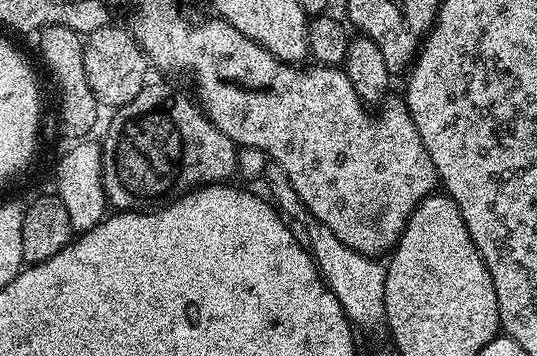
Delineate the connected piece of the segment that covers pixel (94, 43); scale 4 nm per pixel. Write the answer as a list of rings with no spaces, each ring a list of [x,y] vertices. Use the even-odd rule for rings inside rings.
[[[107,26],[94,30],[84,40],[84,65],[90,90],[101,105],[109,104],[109,109],[112,110],[134,99],[144,89],[149,79],[148,72],[150,73],[150,61],[136,43],[131,31],[127,27],[114,27]]]

